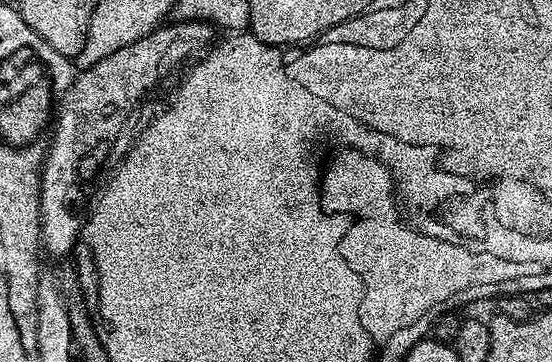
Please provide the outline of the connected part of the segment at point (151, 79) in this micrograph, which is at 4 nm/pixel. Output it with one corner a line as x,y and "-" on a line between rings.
176,21
174,25
164,24
158,30
149,32
149,36
125,48
117,48
113,56
105,56
105,60
80,69
74,75
63,103
60,106
58,103
43,169
39,171
39,198
43,202
43,215
46,215
43,218
44,234
47,244
55,253
67,250
78,226
72,212
77,196
77,168
98,151
110,133
118,129
123,114
135,99
150,95
151,89
162,78
169,77
190,54
198,55
212,45
213,30
208,23

